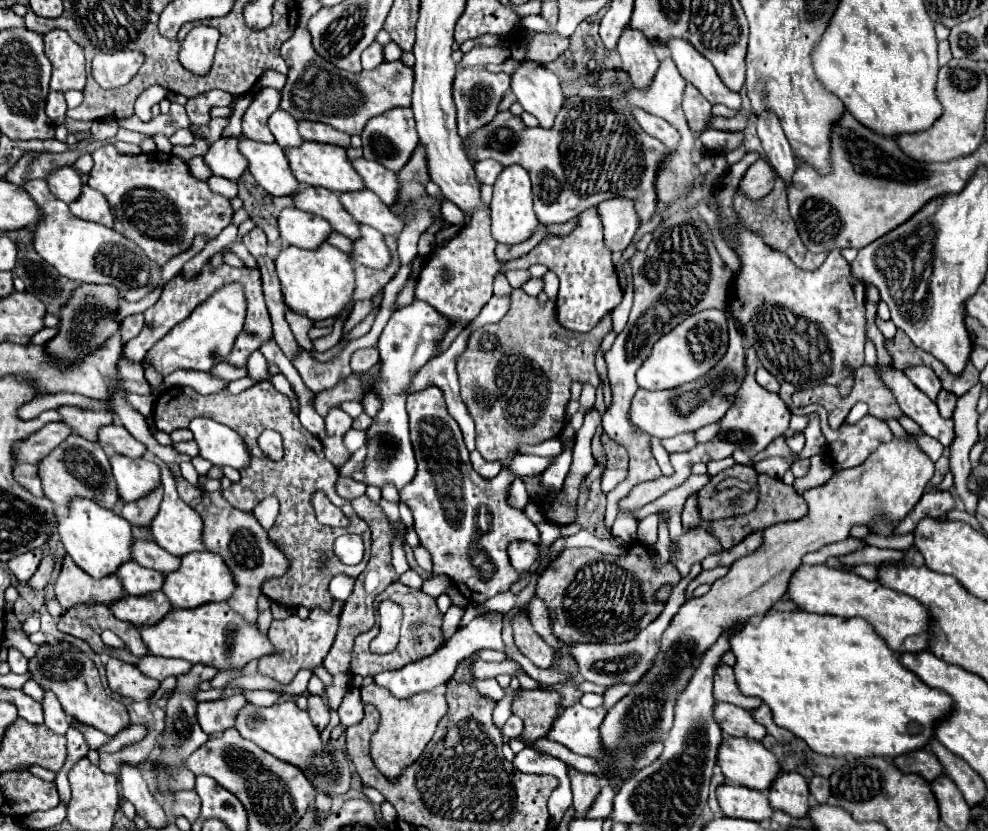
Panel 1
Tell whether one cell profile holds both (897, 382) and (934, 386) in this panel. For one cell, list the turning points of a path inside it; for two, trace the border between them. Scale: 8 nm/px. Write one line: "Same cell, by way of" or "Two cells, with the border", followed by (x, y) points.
Two cells, with the border (903, 369), (908, 380), (916, 388), (924, 392), (930, 400), (935, 401)

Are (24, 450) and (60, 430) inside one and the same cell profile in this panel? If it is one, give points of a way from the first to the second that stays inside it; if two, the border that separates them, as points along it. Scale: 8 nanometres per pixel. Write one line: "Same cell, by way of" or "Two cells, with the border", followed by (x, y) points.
Same cell, by way of (28, 445), (49, 430)

